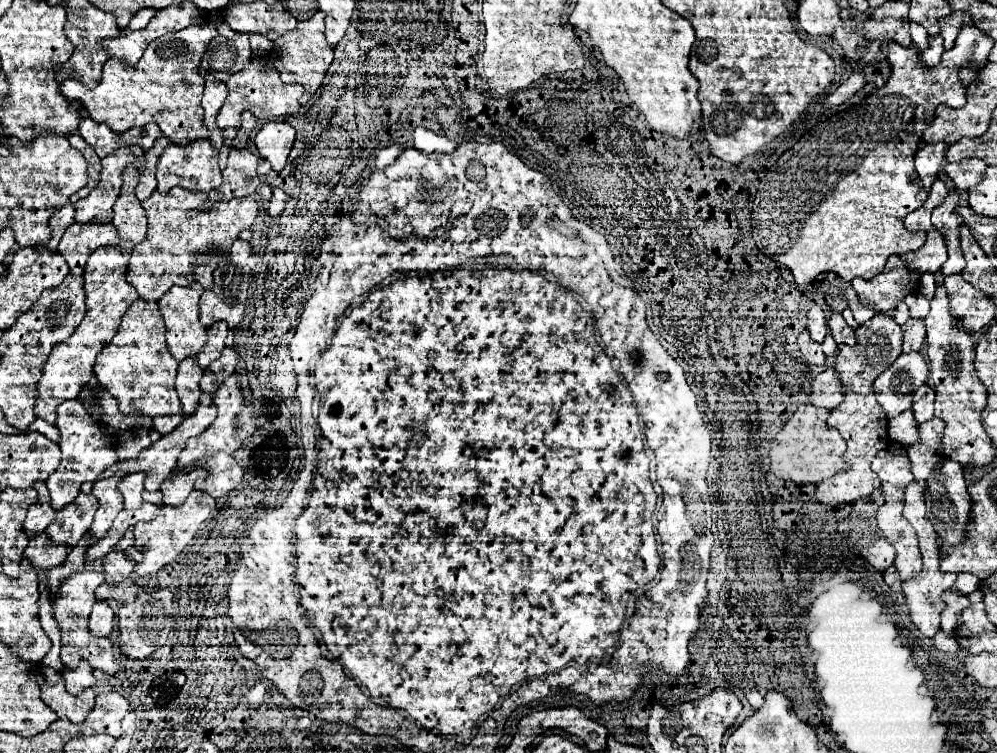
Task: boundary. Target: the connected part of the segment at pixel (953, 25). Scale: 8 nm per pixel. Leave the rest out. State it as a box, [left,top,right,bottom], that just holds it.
[939,11,972,49]

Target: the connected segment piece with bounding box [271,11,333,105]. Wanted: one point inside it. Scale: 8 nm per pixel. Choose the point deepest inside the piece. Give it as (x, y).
(303, 56)

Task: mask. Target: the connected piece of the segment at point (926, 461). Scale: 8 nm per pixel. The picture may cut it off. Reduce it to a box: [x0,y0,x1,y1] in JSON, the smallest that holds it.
[907,417,945,481]

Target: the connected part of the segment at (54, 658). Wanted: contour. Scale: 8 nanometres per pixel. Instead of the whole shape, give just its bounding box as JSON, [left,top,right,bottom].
[41,647,63,671]

